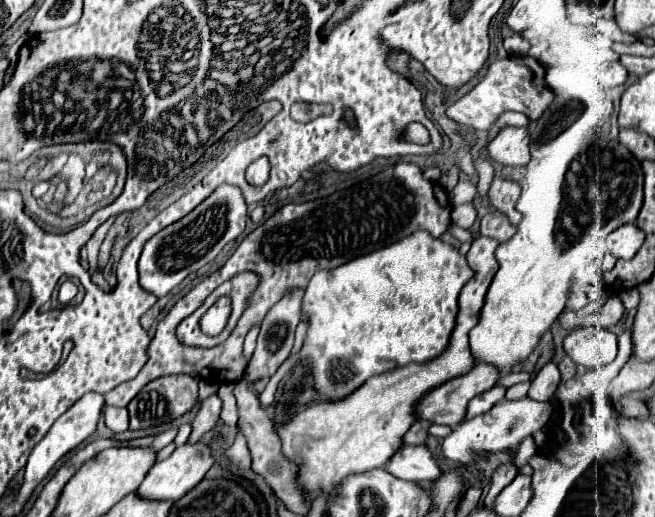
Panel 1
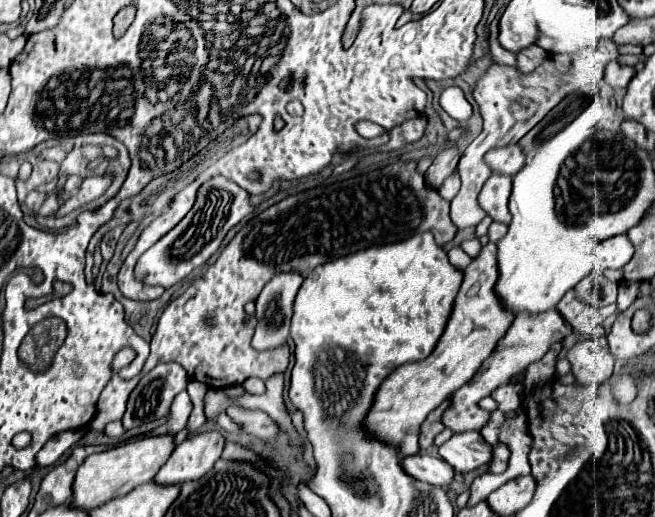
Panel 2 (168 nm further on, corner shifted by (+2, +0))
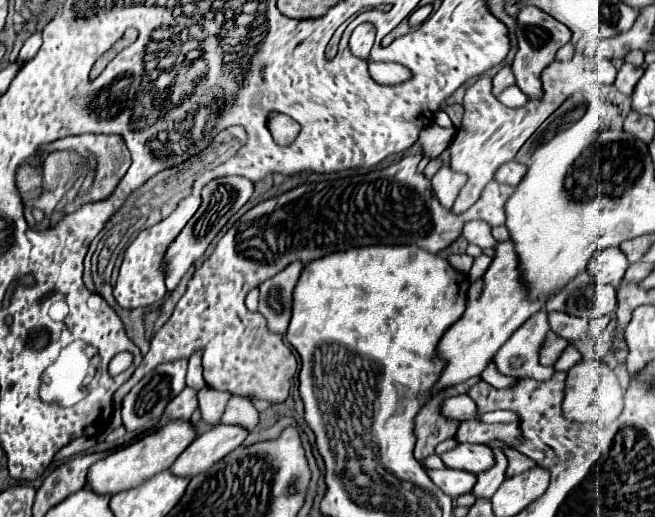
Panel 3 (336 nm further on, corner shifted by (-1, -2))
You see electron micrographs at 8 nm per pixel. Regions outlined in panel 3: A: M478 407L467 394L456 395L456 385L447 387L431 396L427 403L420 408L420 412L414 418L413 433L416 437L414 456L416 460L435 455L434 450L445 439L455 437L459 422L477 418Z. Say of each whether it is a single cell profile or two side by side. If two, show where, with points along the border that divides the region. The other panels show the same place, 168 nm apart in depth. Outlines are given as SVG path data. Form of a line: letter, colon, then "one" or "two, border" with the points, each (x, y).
A: two, border (457, 395), (450, 396), (441, 405), (440, 410), (446, 416), (454, 418), (458, 422)

